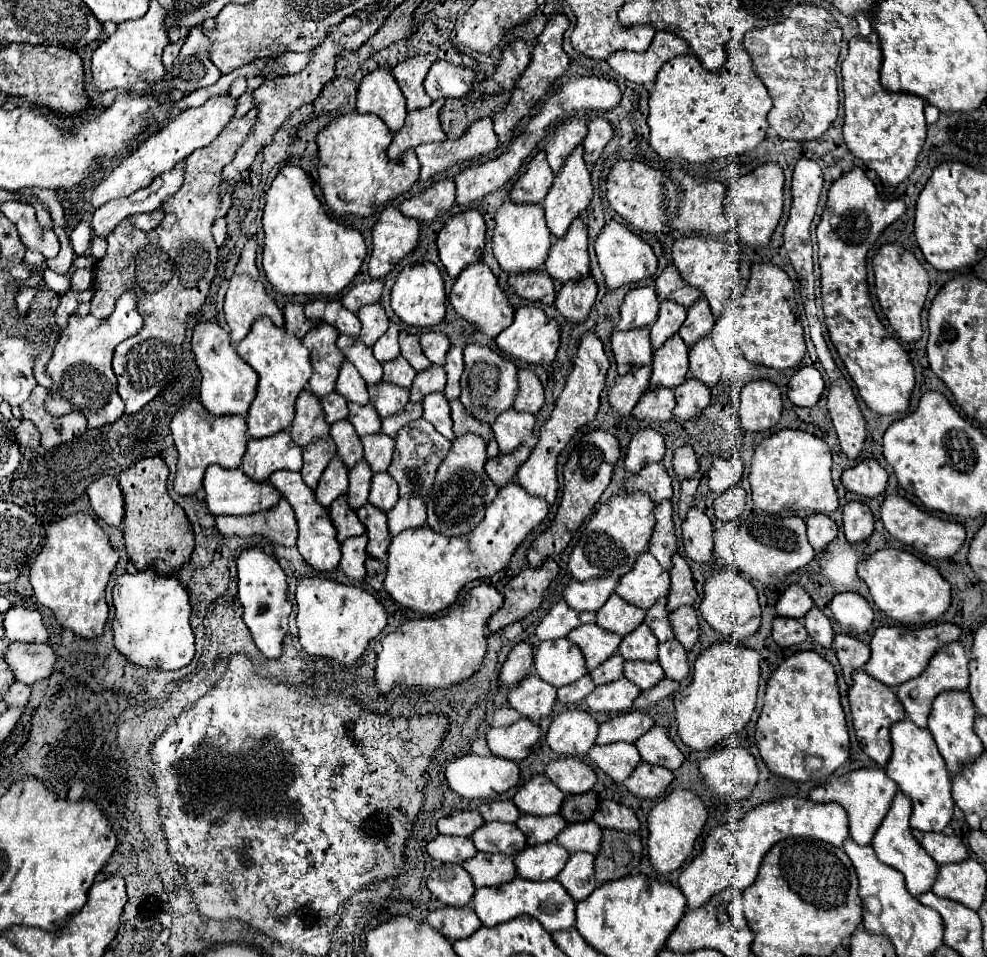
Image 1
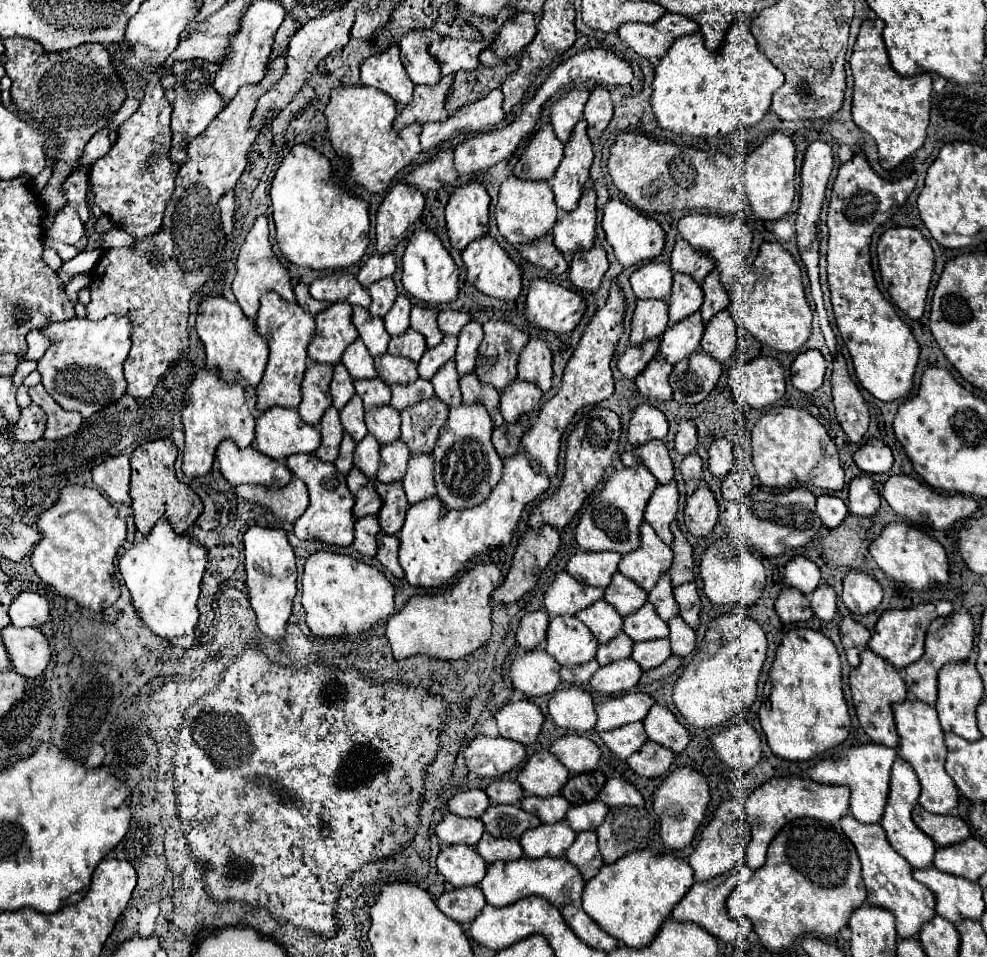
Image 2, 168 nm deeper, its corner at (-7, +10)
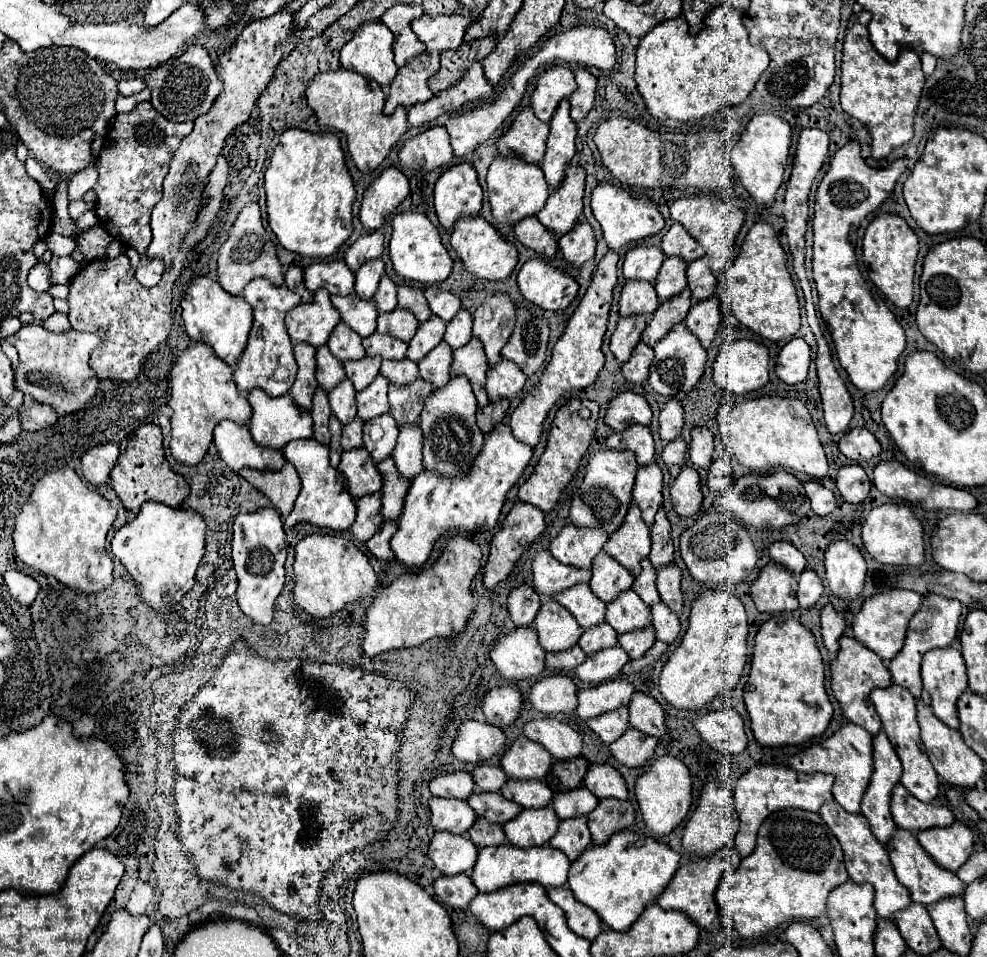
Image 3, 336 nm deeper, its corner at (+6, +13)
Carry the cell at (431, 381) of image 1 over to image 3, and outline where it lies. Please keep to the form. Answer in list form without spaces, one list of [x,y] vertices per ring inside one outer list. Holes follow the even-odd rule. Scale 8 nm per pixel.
[[[431,316],[427,324],[421,324],[417,328],[417,334],[409,342],[407,358],[421,362],[421,358],[425,358],[427,352],[431,352],[443,340],[443,334],[445,334],[445,322],[437,320],[437,316]]]

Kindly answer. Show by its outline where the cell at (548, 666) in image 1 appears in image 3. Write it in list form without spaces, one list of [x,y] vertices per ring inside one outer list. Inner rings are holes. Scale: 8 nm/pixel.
[[[547,600],[545,604],[541,604],[533,628],[537,630],[539,644],[543,644],[545,652],[565,652],[577,646],[583,634],[571,612],[567,612],[555,600]]]

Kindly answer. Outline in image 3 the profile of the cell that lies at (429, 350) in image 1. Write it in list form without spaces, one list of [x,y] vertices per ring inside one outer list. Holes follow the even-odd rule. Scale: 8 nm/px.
[[[429,286],[425,290],[425,298],[429,302],[431,312],[435,316],[439,316],[443,322],[449,322],[461,310],[461,302],[457,296],[453,296],[451,292],[443,292],[435,286]]]

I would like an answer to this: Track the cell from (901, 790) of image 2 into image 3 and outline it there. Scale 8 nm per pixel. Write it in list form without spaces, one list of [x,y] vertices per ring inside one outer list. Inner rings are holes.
[[[881,730],[875,738],[873,738],[873,758],[875,758],[875,770],[873,770],[873,776],[871,776],[871,782],[869,782],[869,788],[863,796],[863,802],[861,802],[861,814],[869,820],[869,826],[871,826],[871,832],[875,834],[875,838],[887,846],[889,840],[893,838],[893,834],[899,830],[899,826],[893,822],[893,816],[891,816],[891,810],[889,810],[889,804],[891,804],[891,794],[893,794],[893,788],[899,784],[901,780],[901,762],[897,760],[897,754],[891,746],[891,742],[887,740],[885,732]]]

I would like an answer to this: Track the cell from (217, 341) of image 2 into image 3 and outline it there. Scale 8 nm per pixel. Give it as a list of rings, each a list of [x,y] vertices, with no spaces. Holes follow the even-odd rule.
[[[201,276],[193,280],[189,290],[185,292],[181,300],[181,308],[183,308],[183,322],[189,338],[193,342],[203,342],[211,346],[221,360],[225,360],[229,366],[235,366],[247,348],[247,340],[253,324],[251,306],[243,298],[227,296],[227,292],[223,292],[223,288],[215,280]]]

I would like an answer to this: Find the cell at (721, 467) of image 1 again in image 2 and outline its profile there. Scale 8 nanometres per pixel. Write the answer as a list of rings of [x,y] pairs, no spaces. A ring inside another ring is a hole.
[[[716,439],[708,449],[708,469],[716,477],[724,477],[732,471],[734,455],[732,455],[732,443],[728,439]]]

